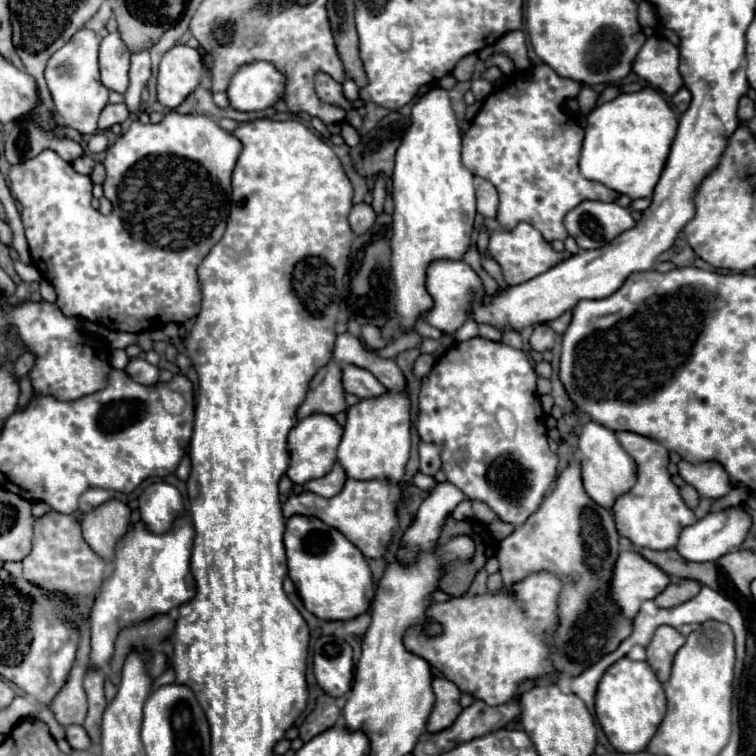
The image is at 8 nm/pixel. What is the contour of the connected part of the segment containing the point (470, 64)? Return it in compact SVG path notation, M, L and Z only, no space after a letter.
M468 54L468 56L464 56L464 58L454 66L454 70L452 70L454 78L460 80L460 82L462 82L462 80L470 80L470 78L472 78L472 70L474 70L476 60L478 60L476 54Z

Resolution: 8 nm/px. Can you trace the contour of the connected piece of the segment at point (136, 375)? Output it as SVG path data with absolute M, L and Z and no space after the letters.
M132 358L124 372L134 380L134 382L140 382L140 384L154 384L158 382L158 368L148 364L144 358Z

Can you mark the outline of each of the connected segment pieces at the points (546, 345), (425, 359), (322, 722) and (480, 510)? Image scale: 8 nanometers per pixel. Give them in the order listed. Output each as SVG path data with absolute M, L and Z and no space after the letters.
M538 324L530 336L530 348L544 352L552 350L552 344L554 344L554 330L548 324Z
M422 354L422 356L416 360L416 364L414 364L414 372L416 372L418 378L424 378L424 376L430 372L432 366L434 366L434 358L432 358L430 354Z
M322 694L316 702L316 708L312 710L312 714L308 718L312 718L312 720L308 720L300 726L300 738L304 742L308 742L314 736L318 736L320 732L332 728L340 720L340 708L336 706L336 700L332 696Z
M472 502L472 510L474 510L474 516L484 524L490 524L496 520L496 514L482 502Z

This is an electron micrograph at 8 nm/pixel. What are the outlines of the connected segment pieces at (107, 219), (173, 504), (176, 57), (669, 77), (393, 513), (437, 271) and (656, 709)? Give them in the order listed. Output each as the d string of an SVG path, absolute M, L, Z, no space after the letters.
M168 112L160 124L132 120L126 134L108 148L104 160L104 196L114 206L108 216L92 208L92 194L86 194L86 188L92 188L92 180L78 174L54 150L42 150L38 156L12 166L10 192L22 206L32 264L52 282L58 308L66 316L80 316L108 330L134 334L162 328L168 322L182 324L196 316L202 300L196 268L226 230L230 178L240 150L242 142L204 114Z
M166 482L150 484L142 492L138 502L140 502L142 522L146 522L150 530L166 530L166 526L170 526L170 518L174 518L174 514L184 512L184 504L178 488Z
M176 44L170 48L162 62L160 62L160 74L158 74L158 100L164 108L176 108L180 106L188 94L196 90L200 84L204 66L202 56L196 48Z
M652 36L646 40L634 62L634 72L666 96L672 96L682 88L682 76L678 72L678 48L666 38Z
M348 478L342 492L336 494L334 498L322 498L312 492L302 492L302 494L292 494L282 510L284 516L290 518L294 514L304 514L304 516L316 516L328 526L334 526L340 530L366 558L380 558L386 552L386 544L394 536L394 530L398 526L398 506L400 506L400 488L390 482L382 480L352 480Z
M436 260L428 266L428 292L434 298L434 308L424 314L424 320L444 334L454 334L468 318L474 304L474 292L478 292L478 298L484 296L484 284L480 276L464 262L454 260Z
M622 658L606 670L598 684L596 718L618 752L646 750L650 738L656 734L662 722L662 714L666 714L666 696L654 670L650 670L646 662Z

